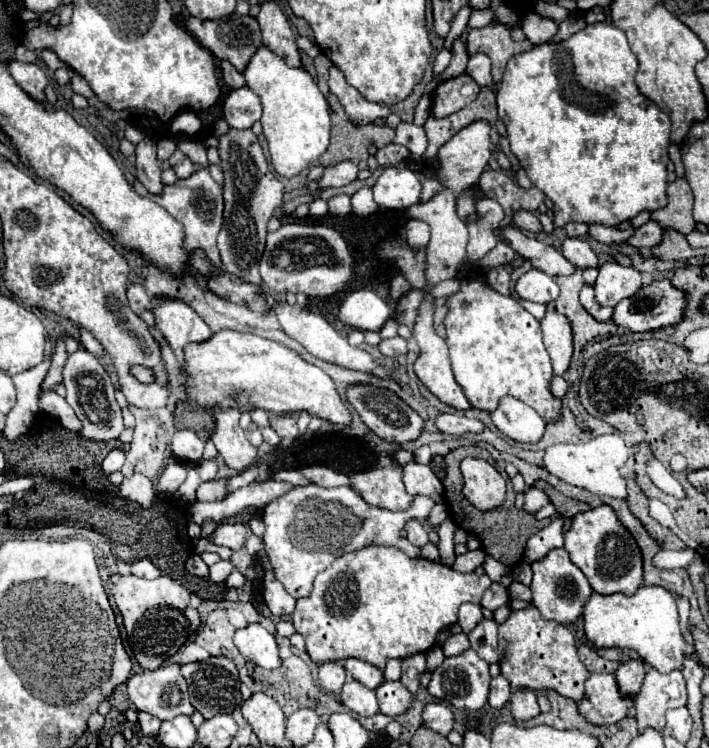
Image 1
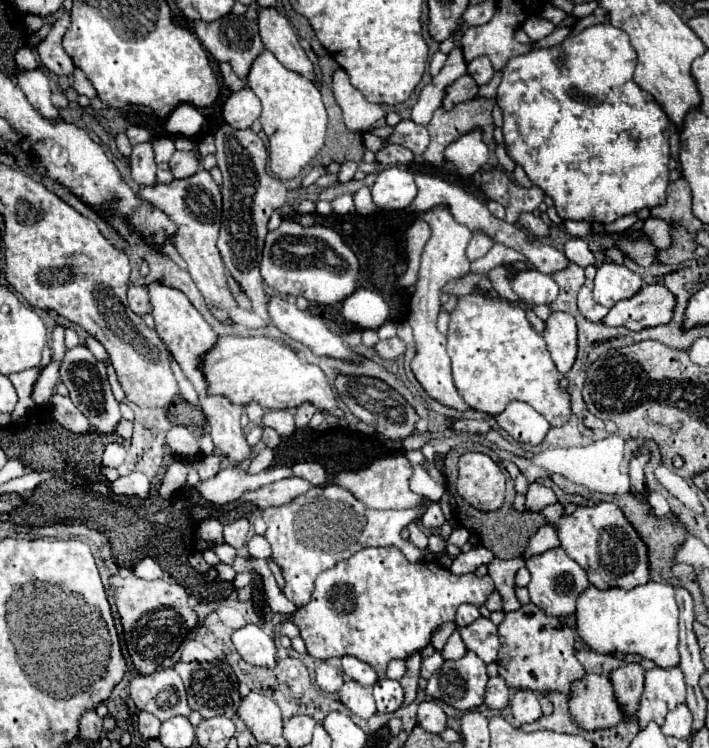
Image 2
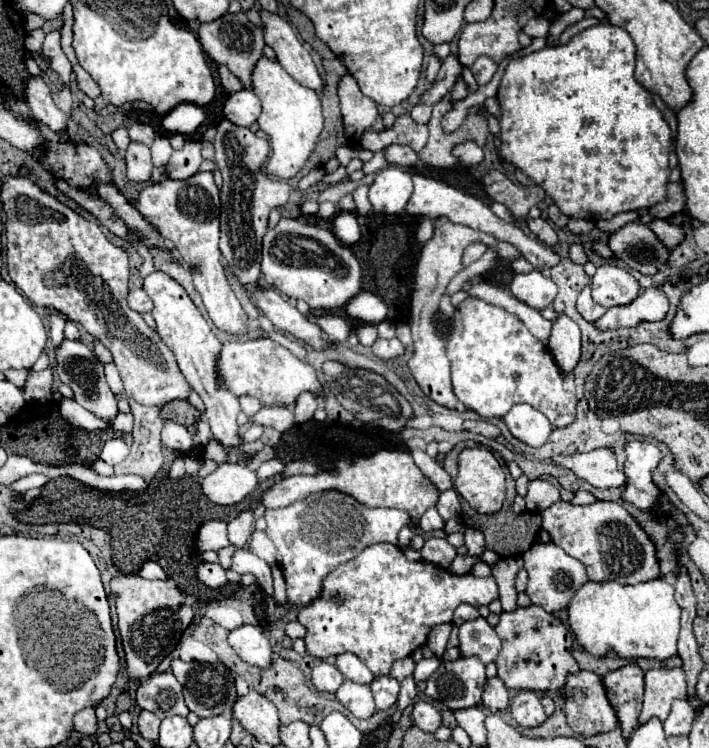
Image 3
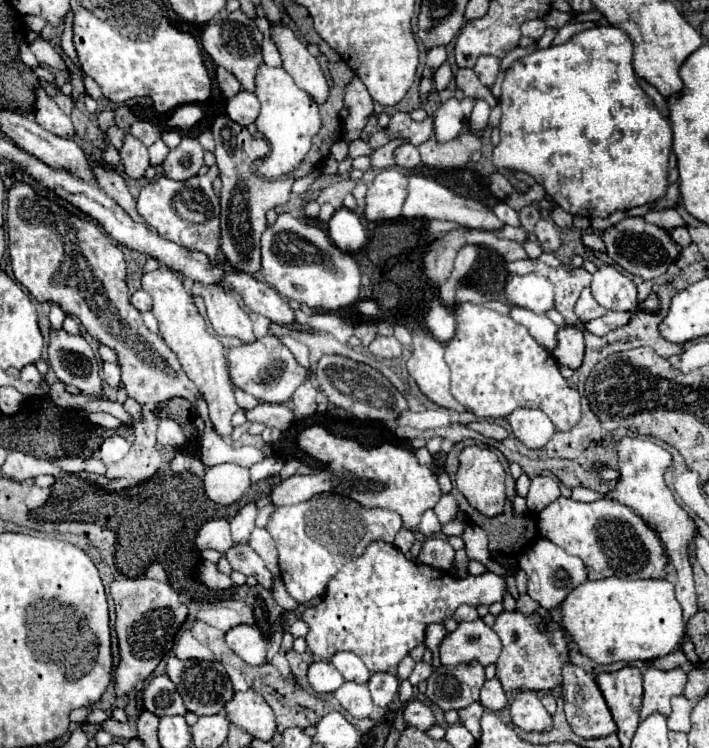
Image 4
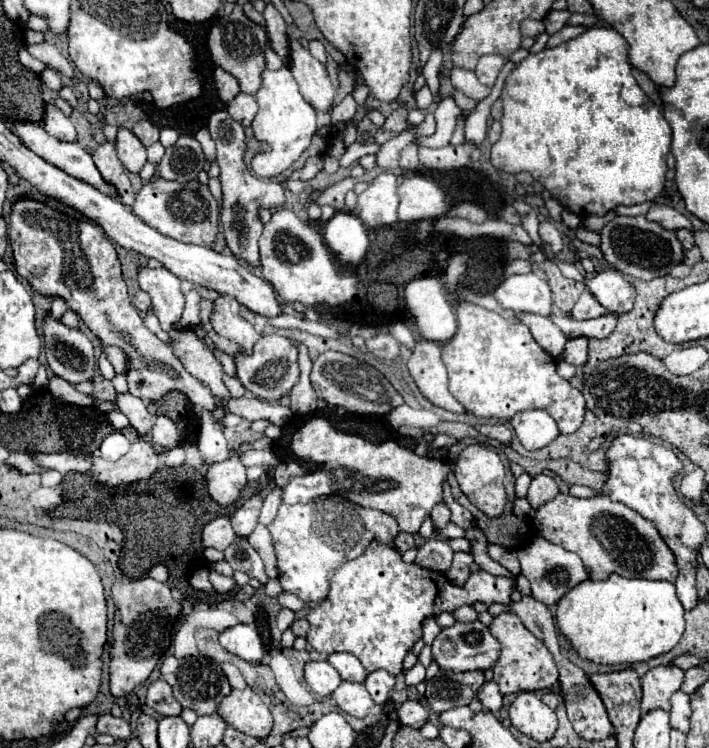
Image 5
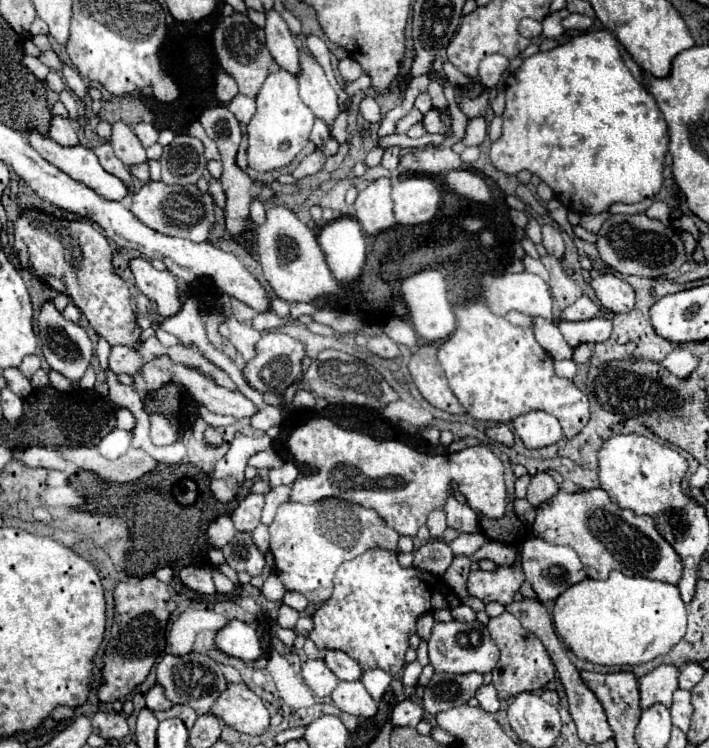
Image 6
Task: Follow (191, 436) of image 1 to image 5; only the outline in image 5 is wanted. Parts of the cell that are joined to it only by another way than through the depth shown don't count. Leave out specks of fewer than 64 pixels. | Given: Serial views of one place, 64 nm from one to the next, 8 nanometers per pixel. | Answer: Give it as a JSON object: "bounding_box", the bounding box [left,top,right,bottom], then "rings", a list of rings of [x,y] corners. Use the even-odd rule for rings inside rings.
{"bounding_box":[152,416,182,446],"rings":[[[158,416],[154,426],[152,426],[152,438],[154,438],[154,444],[160,444],[160,446],[178,446],[182,442],[182,436],[176,428],[176,424],[166,418],[166,416]]]}

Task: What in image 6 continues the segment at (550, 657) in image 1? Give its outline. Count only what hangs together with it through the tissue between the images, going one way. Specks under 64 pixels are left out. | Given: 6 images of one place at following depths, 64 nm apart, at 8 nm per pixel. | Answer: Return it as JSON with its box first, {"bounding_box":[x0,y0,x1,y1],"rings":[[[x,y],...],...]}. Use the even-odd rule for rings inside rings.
{"bounding_box":[488,612,556,698],"rings":[[[504,612],[496,618],[490,618],[488,630],[490,630],[492,640],[500,648],[500,660],[492,670],[492,684],[496,686],[500,698],[510,698],[520,692],[540,690],[556,678],[556,668],[554,668],[552,658],[546,652],[546,648],[532,632],[528,632],[520,624],[520,620],[516,616],[512,616],[510,612]]]}

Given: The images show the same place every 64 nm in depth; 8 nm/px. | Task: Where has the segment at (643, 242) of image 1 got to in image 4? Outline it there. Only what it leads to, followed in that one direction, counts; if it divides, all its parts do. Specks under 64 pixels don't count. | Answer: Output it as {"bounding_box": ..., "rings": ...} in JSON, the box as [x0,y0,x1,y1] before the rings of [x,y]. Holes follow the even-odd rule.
{"bounding_box":[668,226,690,248],"rings":[[[684,226],[674,228],[674,230],[668,230],[668,234],[670,234],[670,238],[674,240],[674,244],[680,246],[680,248],[684,248],[684,246],[690,244],[690,234],[688,234],[688,230],[686,230]]]}

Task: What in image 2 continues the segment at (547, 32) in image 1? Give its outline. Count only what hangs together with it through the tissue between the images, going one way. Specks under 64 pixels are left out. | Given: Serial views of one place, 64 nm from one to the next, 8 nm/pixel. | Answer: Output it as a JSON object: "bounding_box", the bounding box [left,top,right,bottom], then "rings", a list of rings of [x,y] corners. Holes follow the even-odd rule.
{"bounding_box":[522,16,556,42],"rings":[[[530,16],[530,18],[524,22],[524,26],[522,26],[522,30],[528,34],[528,38],[530,38],[532,42],[538,42],[538,40],[546,38],[548,34],[554,32],[554,28],[556,28],[556,26],[554,26],[550,20],[544,20],[544,18],[540,18],[540,16]]]}

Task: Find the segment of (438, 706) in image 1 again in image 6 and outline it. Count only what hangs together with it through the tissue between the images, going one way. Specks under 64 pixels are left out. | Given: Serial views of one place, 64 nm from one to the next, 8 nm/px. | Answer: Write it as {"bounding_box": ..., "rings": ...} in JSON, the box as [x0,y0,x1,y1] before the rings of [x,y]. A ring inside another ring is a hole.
{"bounding_box":[392,700,424,728],"rings":[[[404,700],[404,702],[394,706],[392,724],[394,726],[412,726],[412,728],[416,728],[418,722],[422,720],[422,714],[424,714],[422,706],[418,706],[412,700]]]}

